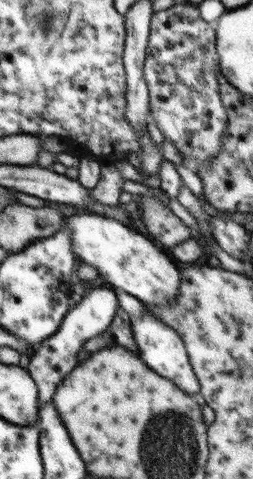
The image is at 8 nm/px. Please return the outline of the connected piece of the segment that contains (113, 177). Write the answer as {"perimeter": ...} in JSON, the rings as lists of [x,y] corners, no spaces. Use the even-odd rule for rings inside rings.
{"perimeter":[[[103,158],[98,159],[100,162],[100,179],[98,183],[90,190],[91,196],[98,203],[107,206],[118,206],[119,196],[121,196],[122,186],[125,182],[119,170],[113,165],[106,165]]]}

